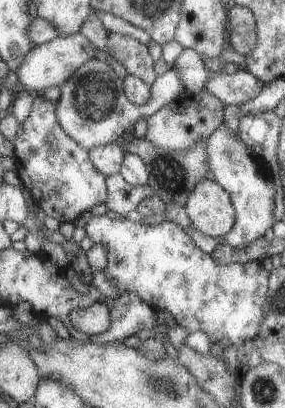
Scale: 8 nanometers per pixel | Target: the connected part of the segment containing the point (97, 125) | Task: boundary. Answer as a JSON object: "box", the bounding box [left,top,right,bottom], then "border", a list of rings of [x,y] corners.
{"box":[56,60,184,151],"border":[[[88,60],[81,67],[77,67],[73,76],[64,84],[59,85],[56,118],[59,119],[64,133],[88,151],[114,143],[118,136],[135,125],[137,119],[153,116],[157,109],[179,97],[184,86],[181,77],[177,75],[177,69],[168,67],[159,79],[153,81],[151,90],[151,97],[144,105],[132,105],[124,97],[123,80],[117,77],[108,62]]]}

